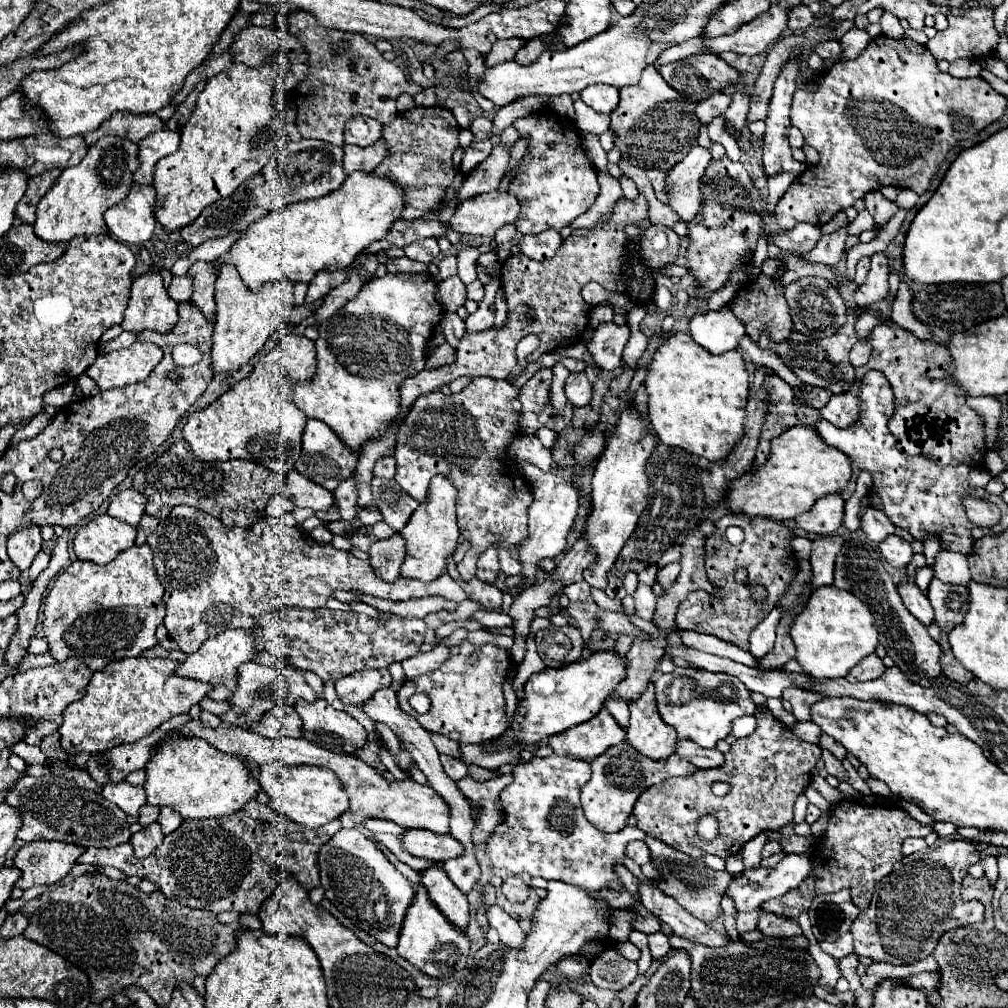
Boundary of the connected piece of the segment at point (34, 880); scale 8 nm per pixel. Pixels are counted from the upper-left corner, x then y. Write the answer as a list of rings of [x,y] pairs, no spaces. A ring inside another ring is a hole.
[[[29,842],[15,856],[15,866],[23,872],[15,886],[27,890],[37,884],[53,884],[71,872],[81,854],[81,846],[65,842]]]

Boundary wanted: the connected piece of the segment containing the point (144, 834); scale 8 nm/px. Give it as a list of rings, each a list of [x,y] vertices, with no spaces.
[[[153,822],[151,826],[147,826],[147,828],[139,830],[137,834],[133,834],[129,842],[131,842],[137,858],[147,858],[149,854],[153,854],[153,850],[155,850],[157,846],[161,846],[163,838],[165,838],[165,836],[163,836],[163,832],[161,832],[161,826],[159,826],[157,822]]]

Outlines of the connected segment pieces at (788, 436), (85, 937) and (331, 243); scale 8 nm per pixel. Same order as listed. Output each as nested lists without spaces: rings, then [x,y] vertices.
[[[791,426],[771,440],[771,456],[763,466],[747,470],[733,484],[729,482],[723,502],[729,514],[749,520],[793,520],[797,514],[807,512],[821,496],[841,492],[849,478],[851,462],[841,450],[827,446],[809,426]]]
[[[83,874],[83,876],[75,878],[73,882],[65,884],[63,888],[59,888],[59,890],[39,894],[37,898],[33,898],[33,900],[29,900],[25,906],[21,906],[19,912],[29,920],[29,926],[27,926],[25,932],[23,932],[23,936],[25,936],[27,940],[33,940],[33,942],[37,942],[37,944],[47,946],[49,950],[53,950],[55,954],[59,954],[61,958],[65,958],[67,962],[71,962],[73,966],[77,966],[79,970],[83,970],[83,972],[89,976],[89,982],[91,982],[91,1002],[103,1002],[105,998],[111,998],[113,994],[121,992],[123,986],[135,984],[135,986],[145,988],[147,994],[157,1002],[157,1006],[167,1006],[169,1000],[171,1000],[171,992],[173,992],[173,988],[175,988],[179,982],[193,982],[195,976],[199,976],[199,974],[207,976],[207,974],[213,972],[215,964],[235,948],[235,932],[241,928],[239,924],[235,924],[235,926],[233,926],[233,924],[221,924],[221,922],[217,920],[217,916],[215,916],[213,912],[209,912],[209,910],[193,910],[193,908],[181,906],[179,902],[165,898],[161,892],[143,894],[137,886],[131,886],[131,884],[127,884],[125,880],[111,880],[111,878],[103,876],[103,874]]]
[[[373,172],[349,174],[343,186],[333,194],[273,210],[265,218],[253,222],[243,238],[237,240],[217,264],[235,264],[251,290],[259,290],[261,284],[269,280],[309,282],[319,270],[351,266],[371,242],[381,240],[391,232],[391,226],[401,218],[403,208],[405,190],[393,186],[391,178],[377,178]]]

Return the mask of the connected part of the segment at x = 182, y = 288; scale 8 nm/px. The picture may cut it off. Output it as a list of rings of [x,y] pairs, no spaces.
[[[173,276],[173,282],[169,286],[169,296],[175,300],[175,302],[189,302],[191,300],[191,294],[193,294],[193,280],[191,276]]]

